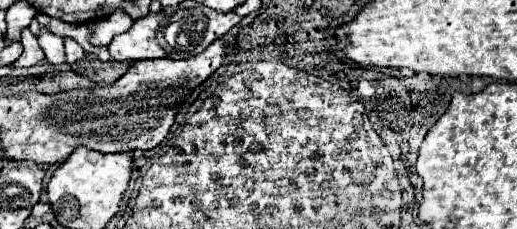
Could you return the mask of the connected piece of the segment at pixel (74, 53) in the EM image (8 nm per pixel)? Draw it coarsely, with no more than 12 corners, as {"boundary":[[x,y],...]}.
{"boundary":[[64,39],[66,61],[70,65],[84,57],[74,39]]}

